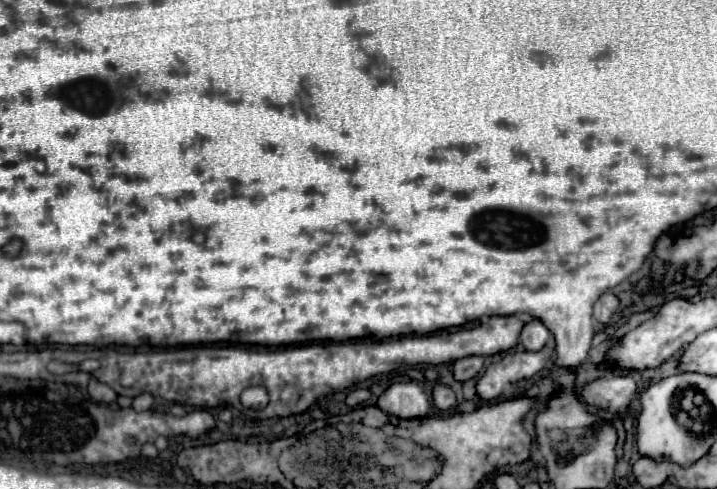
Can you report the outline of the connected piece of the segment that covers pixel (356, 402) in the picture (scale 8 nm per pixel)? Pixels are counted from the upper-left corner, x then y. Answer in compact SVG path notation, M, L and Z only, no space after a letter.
M355 389L355 391L351 391L351 393L347 395L345 403L347 403L349 407L359 407L359 405L363 405L369 397L371 397L371 393L369 393L367 389Z

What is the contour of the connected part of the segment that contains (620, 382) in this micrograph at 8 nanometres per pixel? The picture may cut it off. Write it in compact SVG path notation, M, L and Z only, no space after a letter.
M607 375L583 387L583 401L611 413L625 413L629 411L635 391L637 387L631 375Z

